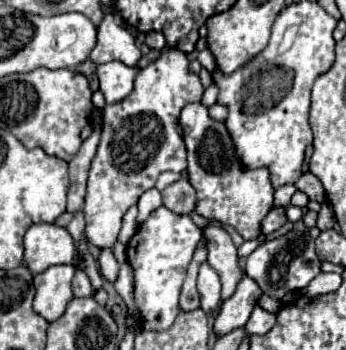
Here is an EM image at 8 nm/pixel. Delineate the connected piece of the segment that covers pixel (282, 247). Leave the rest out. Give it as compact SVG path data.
M289 231L283 237L277 237L273 241L261 243L245 261L245 273L251 277L263 293L267 293L273 299L281 299L289 291L301 291L305 289L319 273L321 273L321 261L315 253L313 237L307 231Z

